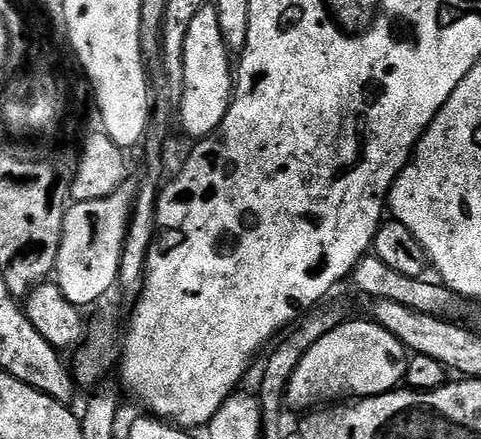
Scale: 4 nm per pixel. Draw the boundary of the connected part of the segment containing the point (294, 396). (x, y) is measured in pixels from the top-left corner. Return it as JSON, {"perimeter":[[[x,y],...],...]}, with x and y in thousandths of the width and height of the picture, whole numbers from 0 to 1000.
{"perimeter":[[[778,729],[715,731],[713,740],[703,743],[692,756],[667,765],[667,774],[659,774],[659,784],[651,784],[651,793],[634,802],[626,829],[617,829],[605,870],[597,879],[595,923],[622,934],[620,938],[638,938],[649,929],[669,927],[674,920],[694,918],[699,911],[744,911],[773,907],[786,897],[805,897],[840,868],[848,813],[850,800],[834,784],[834,774],[800,756],[800,747],[792,747],[786,733]]]}

